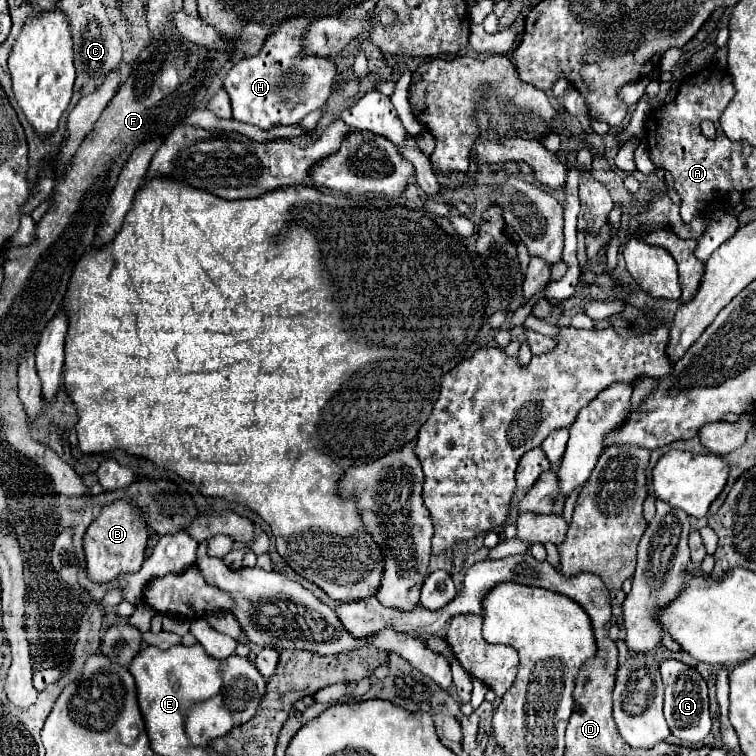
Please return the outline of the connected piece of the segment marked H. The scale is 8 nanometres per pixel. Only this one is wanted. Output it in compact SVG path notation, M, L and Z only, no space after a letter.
M295 16L283 24L271 26L261 52L241 58L225 78L225 90L231 98L233 118L270 130L281 124L297 124L309 112L321 108L333 92L337 66L331 58L303 54L303 38L311 18Z

